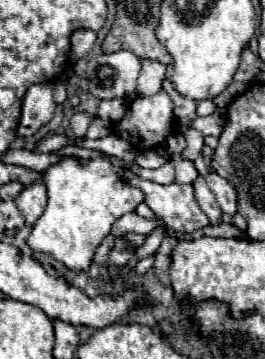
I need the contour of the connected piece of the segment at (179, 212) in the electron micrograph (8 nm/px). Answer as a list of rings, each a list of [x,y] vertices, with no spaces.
[[[124,168],[124,178],[132,182],[132,186],[140,188],[144,192],[144,202],[148,208],[162,218],[168,232],[178,234],[192,234],[194,230],[200,230],[208,226],[206,214],[200,210],[192,184],[156,184],[152,180],[144,180],[136,174],[132,174],[128,168]]]

